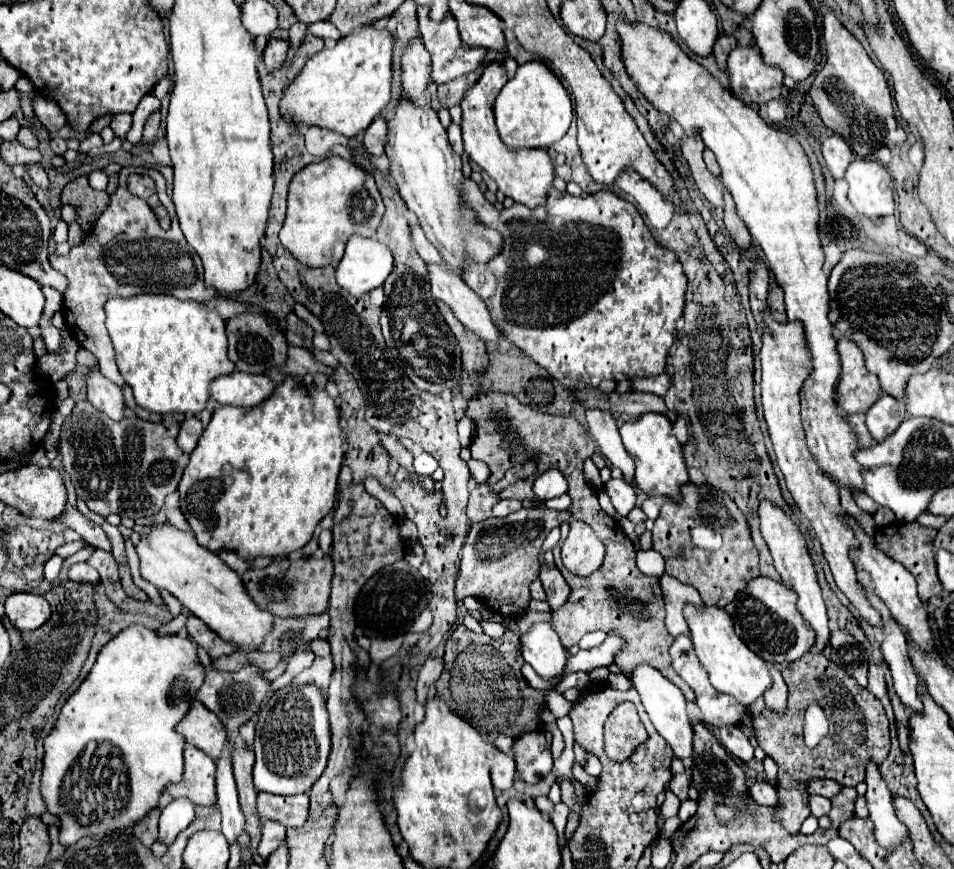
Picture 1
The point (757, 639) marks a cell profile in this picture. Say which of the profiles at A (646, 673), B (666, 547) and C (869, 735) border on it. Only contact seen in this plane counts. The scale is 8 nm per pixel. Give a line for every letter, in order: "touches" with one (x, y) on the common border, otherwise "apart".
A: apart
B: touches (742, 589)
C: touches (797, 659)

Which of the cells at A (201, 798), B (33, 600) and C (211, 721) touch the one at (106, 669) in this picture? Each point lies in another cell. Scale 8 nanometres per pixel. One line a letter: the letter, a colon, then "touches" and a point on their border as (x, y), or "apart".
A: touches (182, 763)
B: apart
C: touches (179, 722)

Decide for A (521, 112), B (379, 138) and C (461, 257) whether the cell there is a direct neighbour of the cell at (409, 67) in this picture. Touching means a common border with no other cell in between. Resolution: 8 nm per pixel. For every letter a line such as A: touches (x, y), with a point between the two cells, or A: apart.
A: apart
B: apart
C: touches (412, 99)

